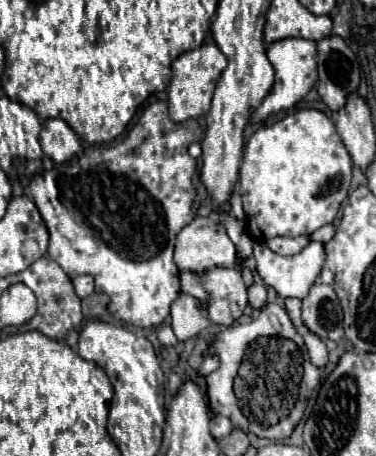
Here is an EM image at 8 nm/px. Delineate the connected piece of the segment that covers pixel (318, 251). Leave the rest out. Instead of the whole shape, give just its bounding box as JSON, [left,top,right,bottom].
[254,242,324,298]

